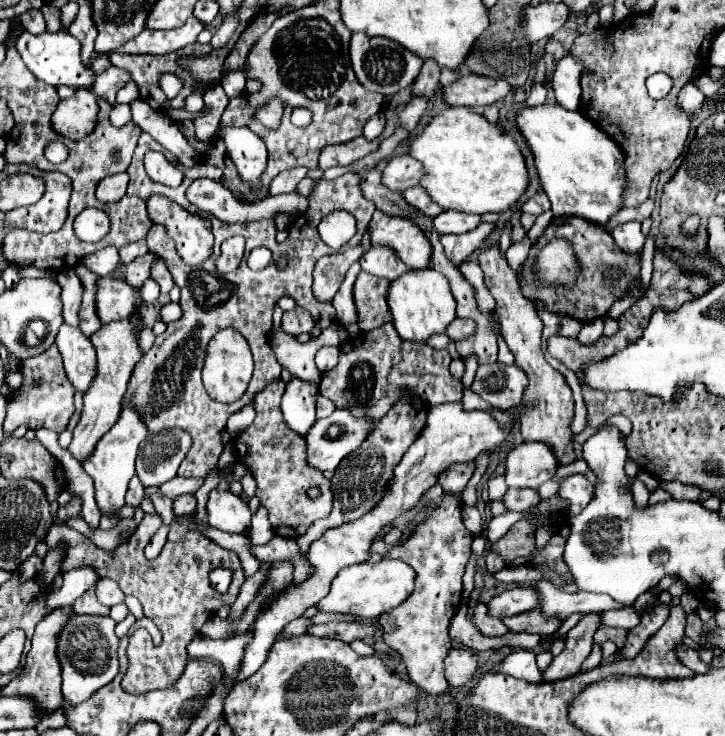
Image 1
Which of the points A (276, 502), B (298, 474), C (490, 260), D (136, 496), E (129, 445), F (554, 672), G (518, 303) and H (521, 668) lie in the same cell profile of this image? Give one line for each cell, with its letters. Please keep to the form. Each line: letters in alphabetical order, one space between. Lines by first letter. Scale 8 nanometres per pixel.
A B
C G
D
E
F
H

